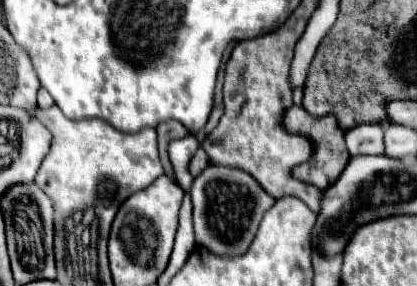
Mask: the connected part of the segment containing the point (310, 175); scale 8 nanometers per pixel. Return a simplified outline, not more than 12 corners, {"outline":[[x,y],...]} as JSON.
{"outline":[[284,116],[290,132],[308,134],[314,154],[292,170],[296,180],[330,188],[350,160],[334,116]]}

